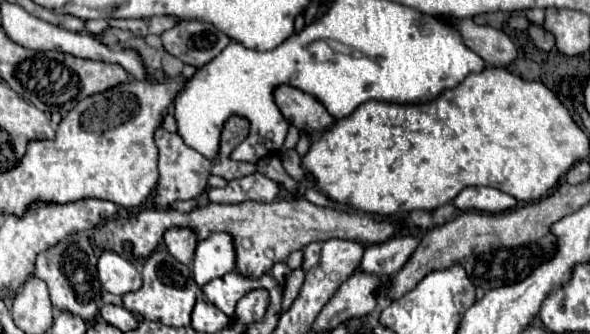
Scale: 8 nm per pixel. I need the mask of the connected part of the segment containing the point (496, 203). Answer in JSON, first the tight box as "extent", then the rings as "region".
{"extent":[454,187,516,213],"region":[[[466,187],[456,195],[454,207],[460,211],[478,209],[488,213],[498,213],[516,207],[516,199],[494,187]]]}

